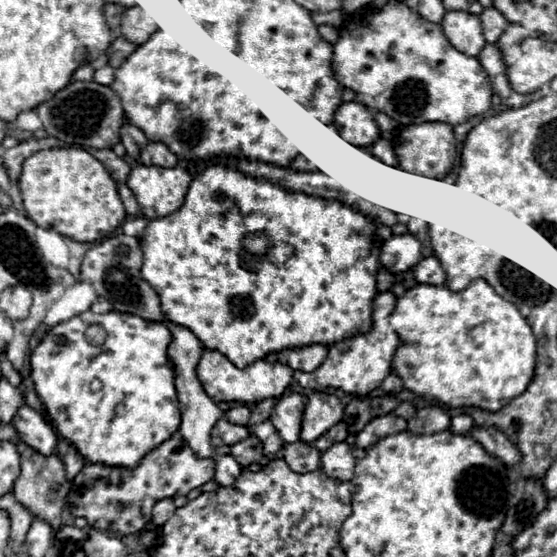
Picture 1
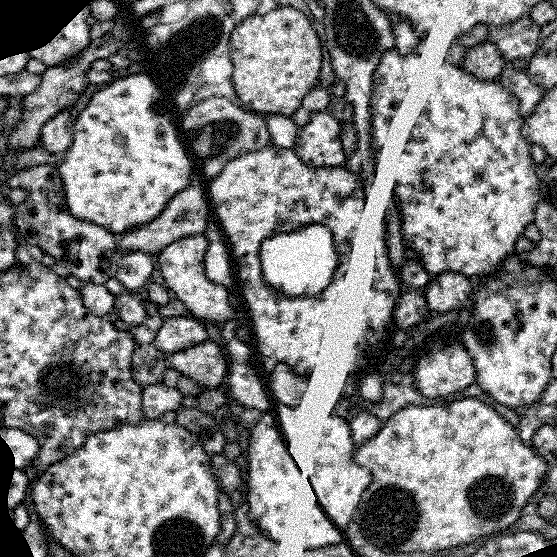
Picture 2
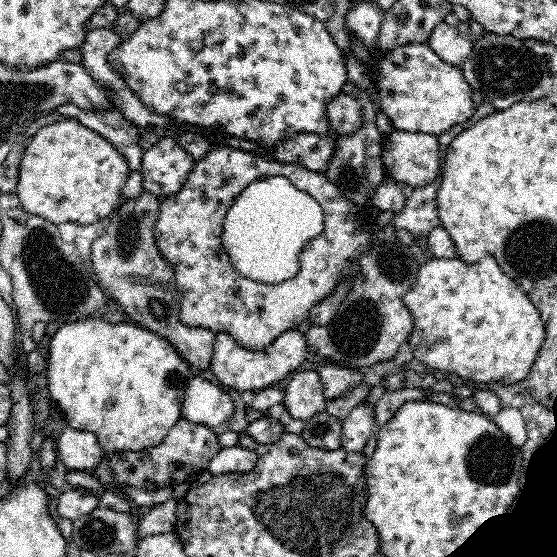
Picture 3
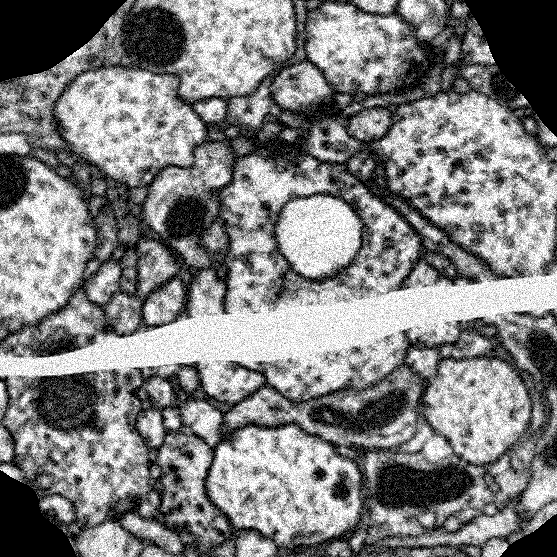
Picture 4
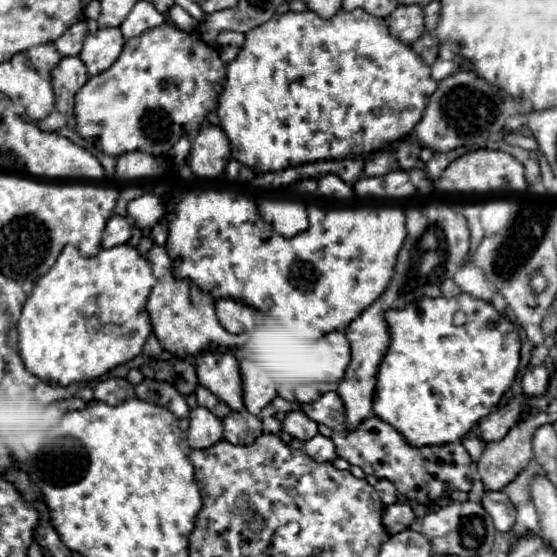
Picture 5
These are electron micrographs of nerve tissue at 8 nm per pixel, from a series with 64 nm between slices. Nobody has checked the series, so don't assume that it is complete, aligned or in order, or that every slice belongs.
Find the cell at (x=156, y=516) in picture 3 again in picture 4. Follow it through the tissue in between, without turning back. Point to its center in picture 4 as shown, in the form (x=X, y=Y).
(x=147, y=509)

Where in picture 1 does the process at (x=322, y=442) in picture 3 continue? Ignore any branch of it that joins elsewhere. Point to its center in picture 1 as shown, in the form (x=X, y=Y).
(x=300, y=457)

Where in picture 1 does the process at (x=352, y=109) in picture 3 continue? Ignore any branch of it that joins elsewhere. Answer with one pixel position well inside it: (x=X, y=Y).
(x=355, y=125)

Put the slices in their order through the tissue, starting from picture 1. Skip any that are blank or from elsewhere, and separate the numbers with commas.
1, 5, 2, 4, 3

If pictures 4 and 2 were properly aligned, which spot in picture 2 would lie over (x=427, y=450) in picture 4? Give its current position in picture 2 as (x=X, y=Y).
(x=212, y=77)

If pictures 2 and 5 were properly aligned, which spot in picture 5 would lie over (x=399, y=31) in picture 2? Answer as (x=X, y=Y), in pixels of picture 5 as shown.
(x=455, y=66)

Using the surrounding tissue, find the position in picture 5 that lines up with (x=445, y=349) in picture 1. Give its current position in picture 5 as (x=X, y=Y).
(x=104, y=324)

